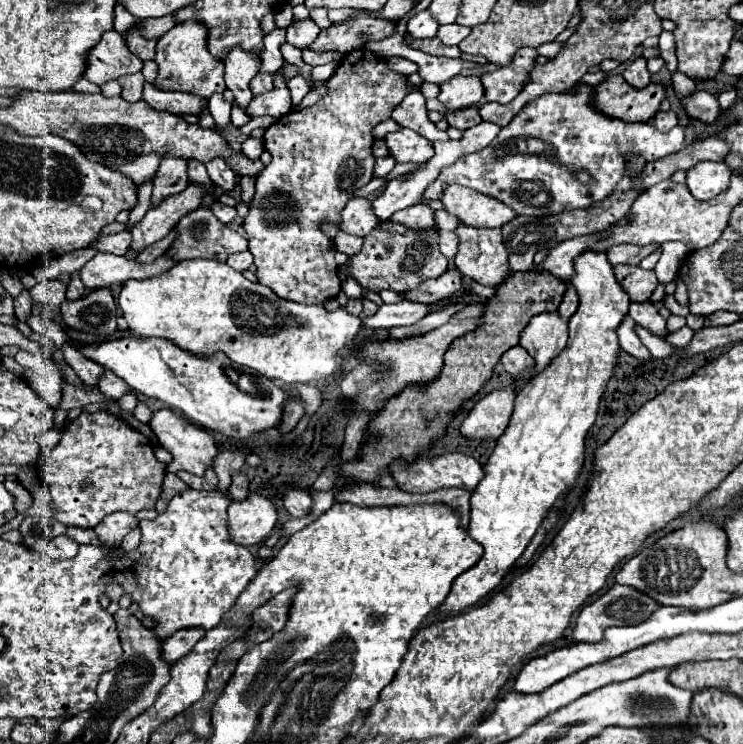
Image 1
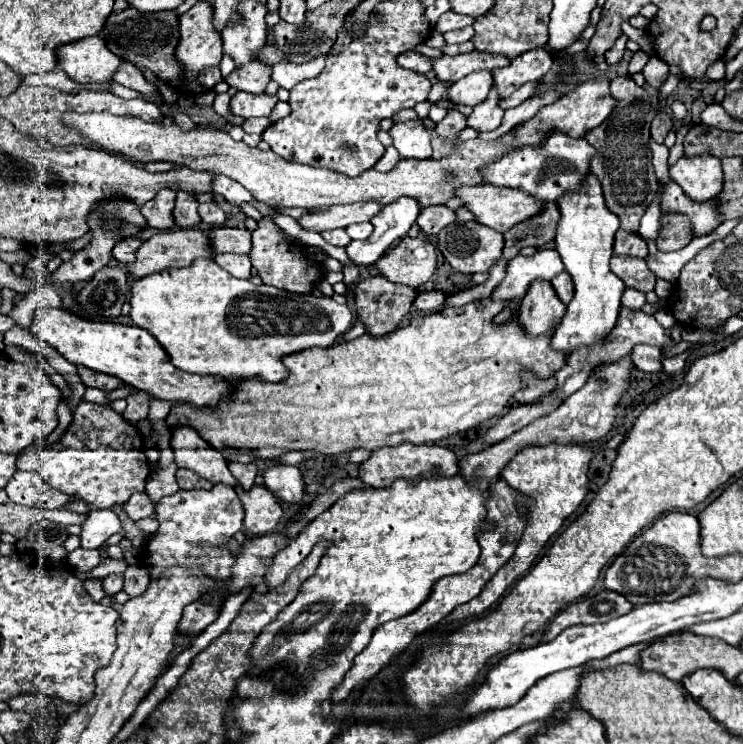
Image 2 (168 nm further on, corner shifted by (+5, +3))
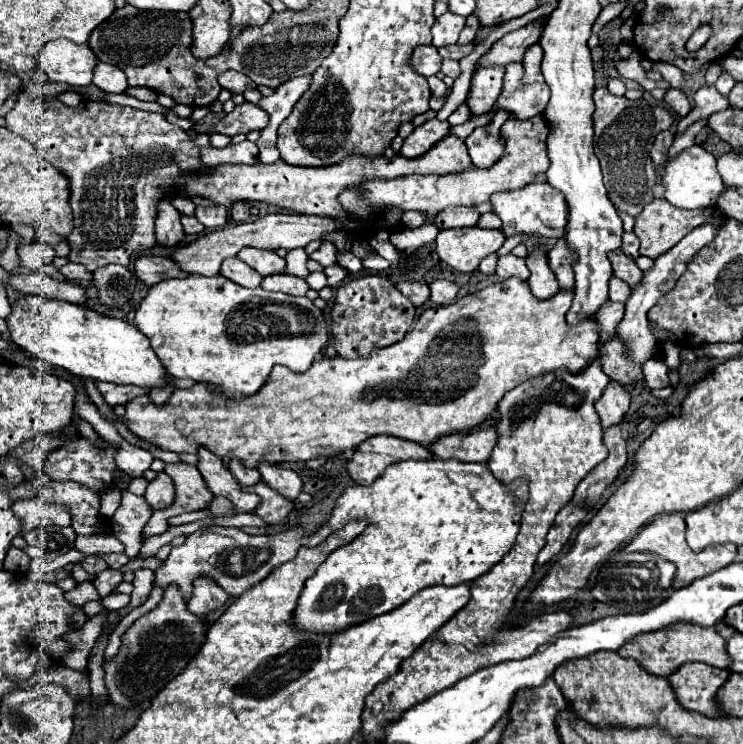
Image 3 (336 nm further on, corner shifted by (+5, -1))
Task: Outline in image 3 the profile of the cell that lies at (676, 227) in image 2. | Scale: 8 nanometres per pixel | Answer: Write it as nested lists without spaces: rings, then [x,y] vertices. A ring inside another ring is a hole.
[[[663,198],[653,200],[649,206],[643,208],[643,212],[635,218],[635,228],[633,232],[637,234],[637,238],[641,240],[641,248],[639,252],[647,258],[657,258],[663,252],[671,250],[681,238],[685,238],[693,228],[701,226],[701,224],[709,224],[713,222],[713,216],[717,214],[717,208],[699,208],[697,212],[685,212],[681,208],[673,208],[673,204],[669,204]]]

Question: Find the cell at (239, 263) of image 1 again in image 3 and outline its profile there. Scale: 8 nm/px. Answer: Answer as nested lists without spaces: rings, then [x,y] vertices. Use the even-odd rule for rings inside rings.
[[[239,258],[225,260],[221,264],[221,274],[229,278],[231,282],[237,282],[239,286],[245,286],[245,288],[259,288],[263,280],[263,276],[257,270],[253,270],[249,264],[241,262]]]

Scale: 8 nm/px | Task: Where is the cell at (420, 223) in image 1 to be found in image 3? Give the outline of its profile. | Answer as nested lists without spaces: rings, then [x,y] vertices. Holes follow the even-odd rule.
[[[445,208],[445,212],[441,212],[435,222],[441,224],[443,228],[461,228],[475,226],[479,216],[481,214],[475,208]]]

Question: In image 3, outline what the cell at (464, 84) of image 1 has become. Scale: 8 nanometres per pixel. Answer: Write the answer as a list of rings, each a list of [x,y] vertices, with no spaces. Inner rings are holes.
[[[479,68],[471,80],[471,96],[467,106],[473,114],[483,114],[493,108],[503,88],[505,68]]]

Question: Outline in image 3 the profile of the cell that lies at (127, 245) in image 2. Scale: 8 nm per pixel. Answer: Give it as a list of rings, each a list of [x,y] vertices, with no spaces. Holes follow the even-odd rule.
[[[141,256],[135,260],[135,274],[141,282],[147,286],[153,286],[157,282],[169,280],[169,278],[185,278],[185,270],[181,270],[173,258],[161,258],[161,256]]]

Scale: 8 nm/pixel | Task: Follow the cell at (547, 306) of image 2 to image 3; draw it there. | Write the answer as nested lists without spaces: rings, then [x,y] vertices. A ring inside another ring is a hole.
[[[539,246],[533,252],[529,252],[527,264],[531,270],[531,276],[527,280],[531,286],[531,292],[539,300],[551,298],[559,290],[559,284],[557,284],[557,278],[553,276],[553,270],[549,268],[549,262],[547,262],[547,248]]]

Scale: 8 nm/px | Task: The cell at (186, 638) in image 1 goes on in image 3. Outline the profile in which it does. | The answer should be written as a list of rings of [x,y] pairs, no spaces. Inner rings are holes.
[[[199,576],[193,582],[193,596],[189,600],[189,612],[197,616],[209,616],[217,608],[221,608],[227,602],[229,594],[215,584],[215,580],[209,580],[209,576]]]

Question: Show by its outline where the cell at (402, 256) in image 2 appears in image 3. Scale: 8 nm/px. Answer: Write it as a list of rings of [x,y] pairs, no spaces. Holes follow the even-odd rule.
[[[399,282],[397,288],[411,300],[415,308],[423,306],[429,300],[429,286],[425,282]]]

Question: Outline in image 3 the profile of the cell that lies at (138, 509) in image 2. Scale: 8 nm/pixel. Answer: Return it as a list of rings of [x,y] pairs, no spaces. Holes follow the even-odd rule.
[[[159,472],[157,478],[149,482],[147,492],[145,492],[147,502],[149,502],[155,510],[167,508],[167,506],[173,502],[173,496],[175,496],[175,484],[173,484],[171,476],[165,474],[165,472]]]

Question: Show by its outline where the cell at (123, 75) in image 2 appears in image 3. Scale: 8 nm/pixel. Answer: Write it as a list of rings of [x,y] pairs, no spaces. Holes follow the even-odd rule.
[[[99,62],[93,70],[93,84],[103,92],[123,94],[127,90],[127,76],[119,68]]]

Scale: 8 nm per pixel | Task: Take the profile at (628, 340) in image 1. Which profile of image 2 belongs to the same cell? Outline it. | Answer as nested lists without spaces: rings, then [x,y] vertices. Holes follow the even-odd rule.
[[[635,346],[631,350],[631,360],[643,372],[661,370],[661,350],[657,350],[655,346]]]

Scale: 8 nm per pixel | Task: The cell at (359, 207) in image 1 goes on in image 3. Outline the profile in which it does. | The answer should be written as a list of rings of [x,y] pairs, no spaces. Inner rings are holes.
[[[323,242],[323,246],[317,252],[313,252],[309,258],[319,262],[323,268],[327,268],[327,266],[335,264],[335,252],[337,252],[337,248],[331,242]]]

